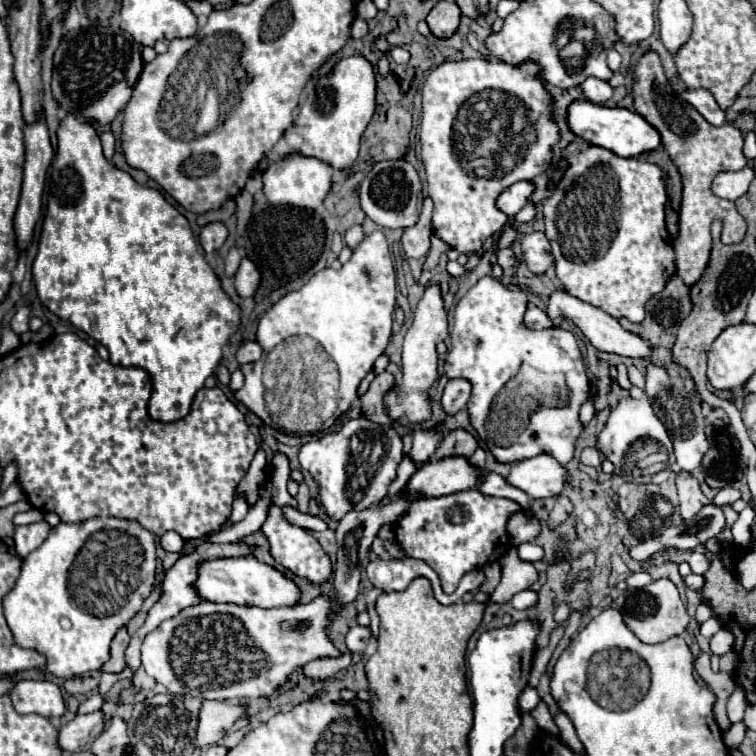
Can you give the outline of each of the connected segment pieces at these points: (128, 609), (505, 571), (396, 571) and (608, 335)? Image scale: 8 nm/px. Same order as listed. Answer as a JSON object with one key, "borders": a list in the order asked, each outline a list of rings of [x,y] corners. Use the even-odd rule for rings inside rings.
{"borders":[[[[106,516],[106,518],[92,518],[92,520],[84,520],[84,522],[74,522],[74,524],[60,522],[58,526],[54,526],[50,530],[50,534],[44,540],[44,544],[24,558],[24,566],[22,566],[20,578],[16,580],[16,586],[4,598],[4,616],[6,616],[6,622],[8,622],[10,630],[12,630],[12,634],[14,634],[14,642],[18,646],[24,646],[24,648],[40,650],[46,656],[46,670],[50,674],[60,676],[60,678],[82,676],[84,672],[100,670],[110,660],[110,642],[112,642],[114,634],[118,632],[120,626],[128,624],[138,614],[138,610],[142,608],[144,600],[152,594],[154,574],[156,574],[156,540],[154,540],[154,534],[150,530],[146,530],[140,522],[136,522],[136,520],[120,520],[120,518],[110,518],[110,516]],[[110,534],[122,536],[122,538],[118,538],[118,540],[114,538],[112,540]]],[[[510,548],[506,555],[499,560],[501,566],[501,580],[499,585],[490,595],[493,603],[505,604],[512,600],[512,596],[524,588],[530,588],[538,580],[536,568],[522,560],[516,554],[516,548]]],[[[406,556],[406,558],[400,558],[400,560],[372,560],[370,564],[368,564],[368,568],[366,568],[366,574],[368,574],[368,578],[370,578],[370,582],[376,586],[376,588],[380,588],[380,590],[384,590],[384,592],[396,592],[396,590],[406,590],[406,586],[416,578],[416,576],[426,576],[430,582],[432,582],[432,588],[434,588],[434,592],[436,592],[436,600],[440,602],[440,604],[454,604],[458,598],[458,590],[456,590],[456,594],[444,594],[442,592],[442,586],[440,586],[440,580],[438,580],[438,574],[426,564],[426,562],[422,562],[422,560],[416,560],[416,558],[410,558],[410,556]]],[[[554,292],[550,296],[550,302],[548,302],[548,310],[546,314],[554,320],[558,316],[564,316],[564,318],[570,318],[584,334],[586,338],[590,340],[590,344],[602,352],[614,352],[618,356],[628,356],[628,358],[644,358],[648,360],[652,356],[652,344],[648,340],[644,340],[642,336],[630,332],[630,330],[624,330],[616,318],[604,314],[600,308],[594,308],[586,302],[580,302],[572,296],[568,296],[566,292]]]]}

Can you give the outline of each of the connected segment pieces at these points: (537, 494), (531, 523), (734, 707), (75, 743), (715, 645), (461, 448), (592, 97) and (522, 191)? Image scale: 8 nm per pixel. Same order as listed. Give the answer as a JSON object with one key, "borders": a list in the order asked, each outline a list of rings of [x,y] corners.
{"borders":[[[[538,454],[534,458],[514,462],[506,480],[524,490],[530,498],[552,498],[566,486],[568,470],[550,454]]],[[[518,512],[508,520],[508,532],[512,536],[512,542],[518,546],[524,542],[532,542],[538,536],[540,526],[534,518],[530,518],[530,512]]],[[[736,688],[734,694],[732,694],[730,700],[728,700],[728,718],[730,718],[732,724],[742,722],[746,706],[748,706],[748,702],[746,702],[746,698],[744,698],[744,692],[742,692],[740,688]]],[[[102,710],[76,716],[72,722],[68,722],[60,728],[60,732],[58,732],[60,748],[70,750],[70,752],[82,750],[88,742],[92,742],[94,738],[98,738],[102,734],[102,730],[106,726],[106,718],[108,718],[108,714],[104,714]]],[[[724,628],[710,638],[710,650],[712,650],[712,654],[718,654],[718,656],[730,652],[732,644],[734,644],[734,636],[732,636],[732,632],[728,632]]],[[[454,428],[442,438],[440,446],[434,452],[434,458],[436,460],[446,458],[446,456],[466,456],[466,458],[470,458],[474,454],[476,446],[478,446],[478,442],[468,430]]],[[[586,78],[582,84],[582,90],[584,90],[584,96],[594,104],[602,104],[612,96],[612,86],[600,78]]],[[[530,180],[516,182],[516,184],[512,184],[510,188],[506,188],[500,194],[496,206],[500,206],[500,210],[504,210],[504,214],[514,216],[514,214],[518,214],[528,204],[528,200],[530,200],[530,196],[532,196],[534,190],[536,190],[536,186]]]]}

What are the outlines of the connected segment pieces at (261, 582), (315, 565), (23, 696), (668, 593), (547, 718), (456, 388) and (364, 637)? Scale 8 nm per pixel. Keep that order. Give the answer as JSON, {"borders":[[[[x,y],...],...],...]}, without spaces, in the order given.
{"borders":[[[[218,558],[200,564],[200,596],[210,602],[230,602],[258,608],[294,606],[300,600],[300,588],[284,572],[258,558]]],[[[274,504],[270,506],[268,518],[266,518],[266,522],[264,522],[264,534],[266,534],[266,538],[270,540],[270,552],[272,552],[272,556],[276,558],[278,564],[282,564],[284,568],[292,570],[292,572],[298,574],[298,576],[310,578],[312,582],[324,582],[324,580],[330,578],[332,566],[330,566],[330,560],[328,560],[328,556],[324,554],[324,550],[320,548],[318,540],[312,538],[312,536],[308,536],[306,530],[288,524],[288,522],[284,520],[280,508],[274,506]]],[[[18,680],[10,692],[18,714],[40,714],[46,718],[62,716],[66,704],[58,684],[50,680]]],[[[666,578],[652,580],[648,586],[640,590],[630,590],[626,604],[622,608],[622,616],[624,616],[626,626],[646,644],[658,644],[658,642],[668,640],[670,636],[682,634],[690,622],[690,616],[678,594],[678,588]]],[[[540,700],[538,706],[536,706],[530,714],[532,714],[532,718],[538,722],[540,728],[544,728],[544,730],[548,730],[550,734],[556,734],[556,736],[560,734],[560,732],[558,732],[558,726],[554,724],[554,718],[552,718],[552,714],[548,712],[548,706],[546,706],[544,700]]],[[[462,378],[448,380],[448,384],[444,388],[444,394],[442,394],[444,410],[448,414],[456,414],[458,410],[466,408],[470,392],[472,392],[472,384],[468,380],[462,380]]],[[[352,626],[346,634],[346,646],[352,654],[364,654],[366,646],[370,640],[370,628],[362,628],[362,626]]]]}

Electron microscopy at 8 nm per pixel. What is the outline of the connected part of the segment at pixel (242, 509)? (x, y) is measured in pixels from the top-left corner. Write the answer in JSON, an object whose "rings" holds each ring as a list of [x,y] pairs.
{"rings":[[[236,496],[234,498],[234,506],[232,506],[232,512],[230,512],[230,516],[228,516],[228,520],[226,520],[226,524],[222,528],[230,528],[230,526],[238,524],[240,520],[244,520],[246,514],[248,514],[248,510],[250,510],[250,506],[244,500],[244,496]]]}

